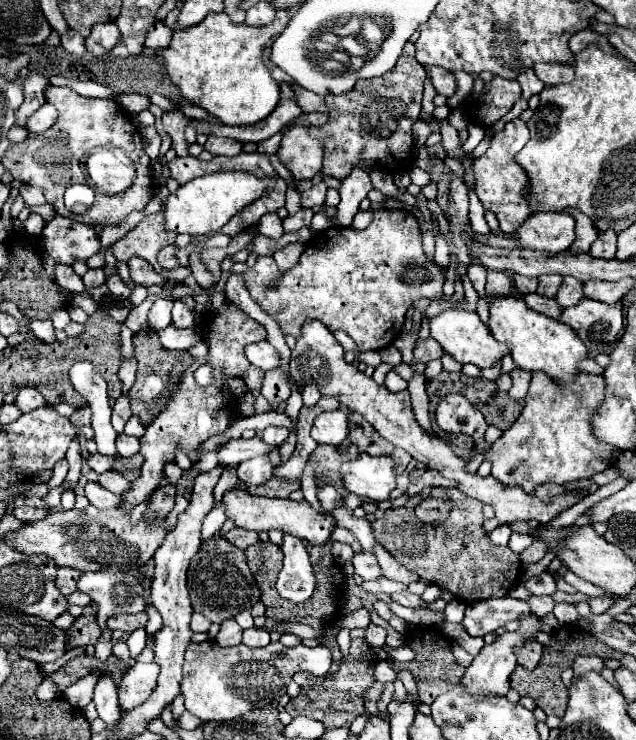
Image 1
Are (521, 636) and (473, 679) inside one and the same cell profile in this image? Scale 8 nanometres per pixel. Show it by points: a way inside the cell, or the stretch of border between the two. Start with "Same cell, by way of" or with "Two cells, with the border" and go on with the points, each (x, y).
Same cell, by way of (501, 649)

